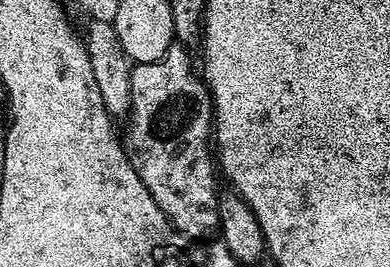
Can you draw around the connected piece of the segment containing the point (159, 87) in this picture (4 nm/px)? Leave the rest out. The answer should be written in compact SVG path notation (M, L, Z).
M173 46L158 61L148 62L147 64L135 63L130 69L130 81L132 82L132 102L126 124L126 136L124 132L124 147L126 149L126 157L130 159L130 165L136 170L136 174L140 178L140 182L144 182L144 186L148 186L148 194L152 194L152 198L156 198L156 206L163 212L174 226L175 232L180 232L184 236L199 242L205 241L207 238L213 237L219 231L218 225L218 195L219 189L214 189L214 172L216 176L216 164L212 159L212 121L214 118L214 106L212 103L212 93L206 87L201 75L196 71L196 64L190 61L190 56L185 47Z

